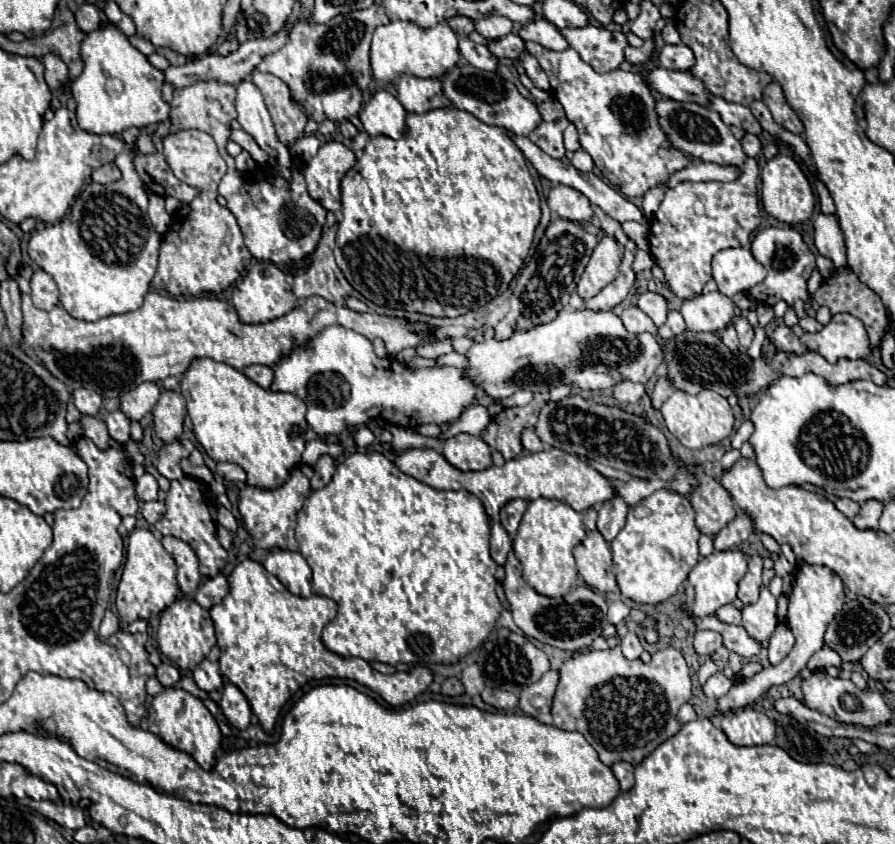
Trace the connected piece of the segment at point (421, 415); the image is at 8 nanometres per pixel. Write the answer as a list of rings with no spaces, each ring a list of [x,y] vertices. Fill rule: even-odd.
[[[336,325],[316,335],[306,349],[296,347],[288,357],[284,357],[274,367],[274,383],[270,389],[298,395],[308,405],[308,425],[318,435],[342,433],[348,427],[362,427],[374,417],[386,419],[404,429],[414,429],[424,423],[450,425],[470,403],[474,403],[476,395],[476,387],[472,387],[472,383],[468,383],[468,379],[460,375],[460,369],[410,369],[390,357],[378,359],[374,355],[372,343],[364,335]],[[326,371],[340,373],[350,385],[350,397],[338,409],[322,409],[306,401],[306,385],[310,377]]]

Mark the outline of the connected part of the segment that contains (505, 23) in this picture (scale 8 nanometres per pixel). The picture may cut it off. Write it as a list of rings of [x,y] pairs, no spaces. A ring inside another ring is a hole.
[[[488,15],[484,19],[478,19],[474,25],[476,25],[476,31],[488,41],[500,39],[512,31],[512,21],[500,15]]]

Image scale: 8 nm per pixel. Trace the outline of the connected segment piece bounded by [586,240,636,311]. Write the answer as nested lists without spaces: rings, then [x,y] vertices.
[[[629,240],[626,243],[626,251],[624,251],[624,257],[622,257],[618,277],[610,285],[606,285],[596,297],[588,299],[586,307],[592,307],[596,311],[598,309],[614,309],[628,295],[628,291],[634,285],[634,269],[632,269],[634,255],[636,255],[636,245],[634,245],[634,241]]]

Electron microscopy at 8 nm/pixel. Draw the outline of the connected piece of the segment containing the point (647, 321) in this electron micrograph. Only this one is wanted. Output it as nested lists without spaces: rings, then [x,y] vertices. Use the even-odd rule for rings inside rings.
[[[628,307],[628,309],[624,309],[620,317],[622,317],[622,321],[624,321],[624,327],[626,327],[630,333],[644,333],[644,331],[648,331],[648,333],[656,335],[656,325],[654,325],[652,319],[650,319],[644,311],[640,311],[638,307]]]

